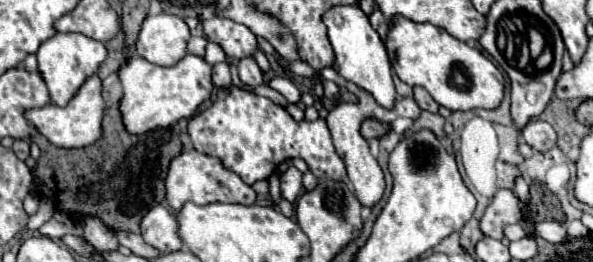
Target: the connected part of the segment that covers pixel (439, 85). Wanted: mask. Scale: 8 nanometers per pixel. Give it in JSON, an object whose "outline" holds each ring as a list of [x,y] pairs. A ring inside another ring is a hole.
{"outline":[[[395,16],[391,24],[391,42],[387,42],[391,66],[409,86],[425,88],[431,98],[449,110],[495,110],[503,102],[505,78],[501,70],[475,46],[469,46],[443,28],[427,22],[411,22]]]}

